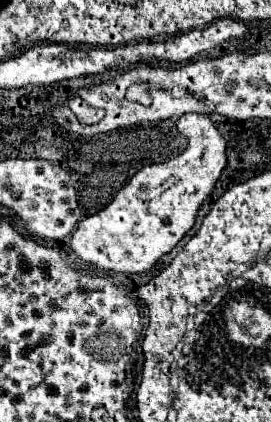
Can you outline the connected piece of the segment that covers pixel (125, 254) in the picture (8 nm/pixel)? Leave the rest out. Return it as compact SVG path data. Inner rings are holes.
M197 112L179 118L179 132L189 140L184 151L173 160L139 170L107 208L79 222L71 250L83 262L123 274L147 272L193 228L201 204L213 192L227 164L225 142L221 138L221 150L217 150L221 134L205 114Z

